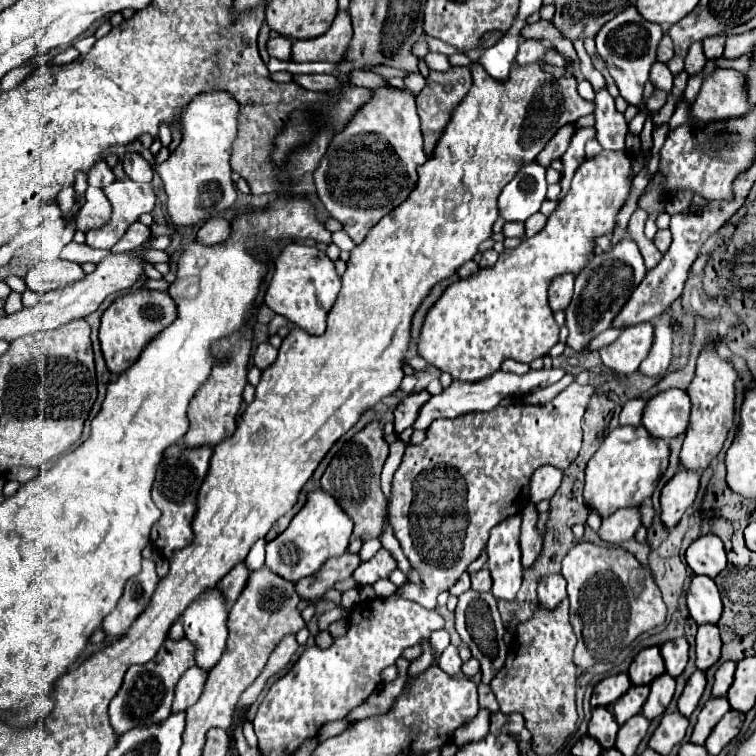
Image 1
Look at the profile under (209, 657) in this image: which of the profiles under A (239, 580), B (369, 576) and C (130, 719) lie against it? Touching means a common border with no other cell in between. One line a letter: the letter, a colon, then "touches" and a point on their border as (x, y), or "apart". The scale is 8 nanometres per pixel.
A: touches (224, 595)
B: apart
C: touches (194, 646)

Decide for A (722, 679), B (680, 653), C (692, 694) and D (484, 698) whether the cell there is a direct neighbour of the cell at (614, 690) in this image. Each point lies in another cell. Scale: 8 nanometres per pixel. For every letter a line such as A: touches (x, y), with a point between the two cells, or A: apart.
A: apart
B: apart
C: apart
D: apart

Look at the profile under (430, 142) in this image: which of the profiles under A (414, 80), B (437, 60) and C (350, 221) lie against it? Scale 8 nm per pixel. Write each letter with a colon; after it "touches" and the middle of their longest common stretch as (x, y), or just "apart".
A: touches (422, 87)
B: touches (440, 70)
C: touches (420, 127)

